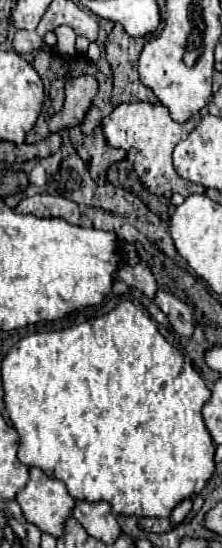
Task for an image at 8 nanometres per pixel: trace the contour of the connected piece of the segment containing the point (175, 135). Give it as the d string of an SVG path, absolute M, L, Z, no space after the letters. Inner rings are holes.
M129 102L117 106L109 116L103 118L103 136L109 146L123 148L127 152L127 160L133 164L141 182L157 196L171 198L175 192L181 196L191 196L195 192L195 184L179 178L173 168L173 148L177 142L189 136L189 132L200 121L200 114L192 116L189 122L179 124L169 116L169 110L163 104L147 104L147 102Z

